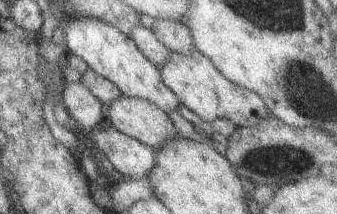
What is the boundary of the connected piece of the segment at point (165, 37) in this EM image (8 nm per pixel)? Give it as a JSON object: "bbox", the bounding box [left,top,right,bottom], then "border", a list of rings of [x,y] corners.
{"bbox":[152,19,194,55],"border":[[[154,19],[152,29],[154,37],[170,49],[170,53],[182,53],[188,55],[194,49],[192,37],[188,29],[180,21],[168,21],[168,19]]]}

